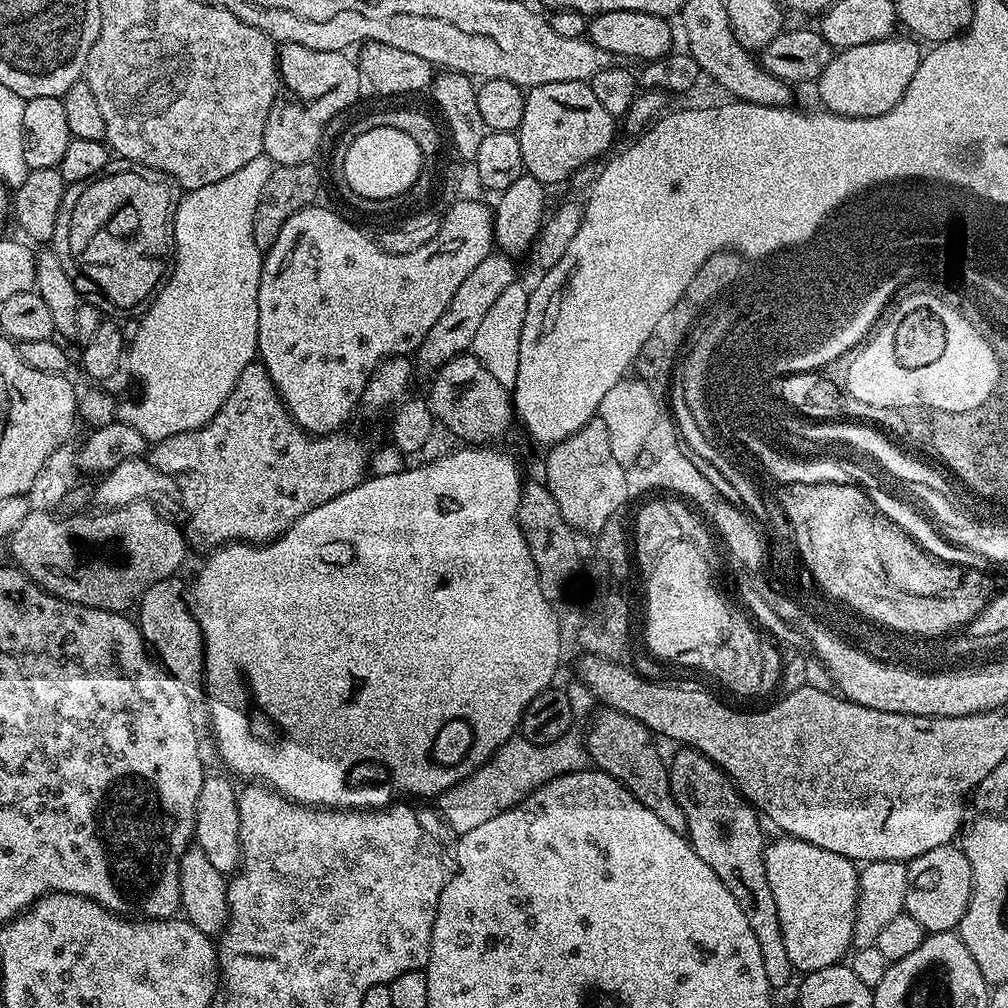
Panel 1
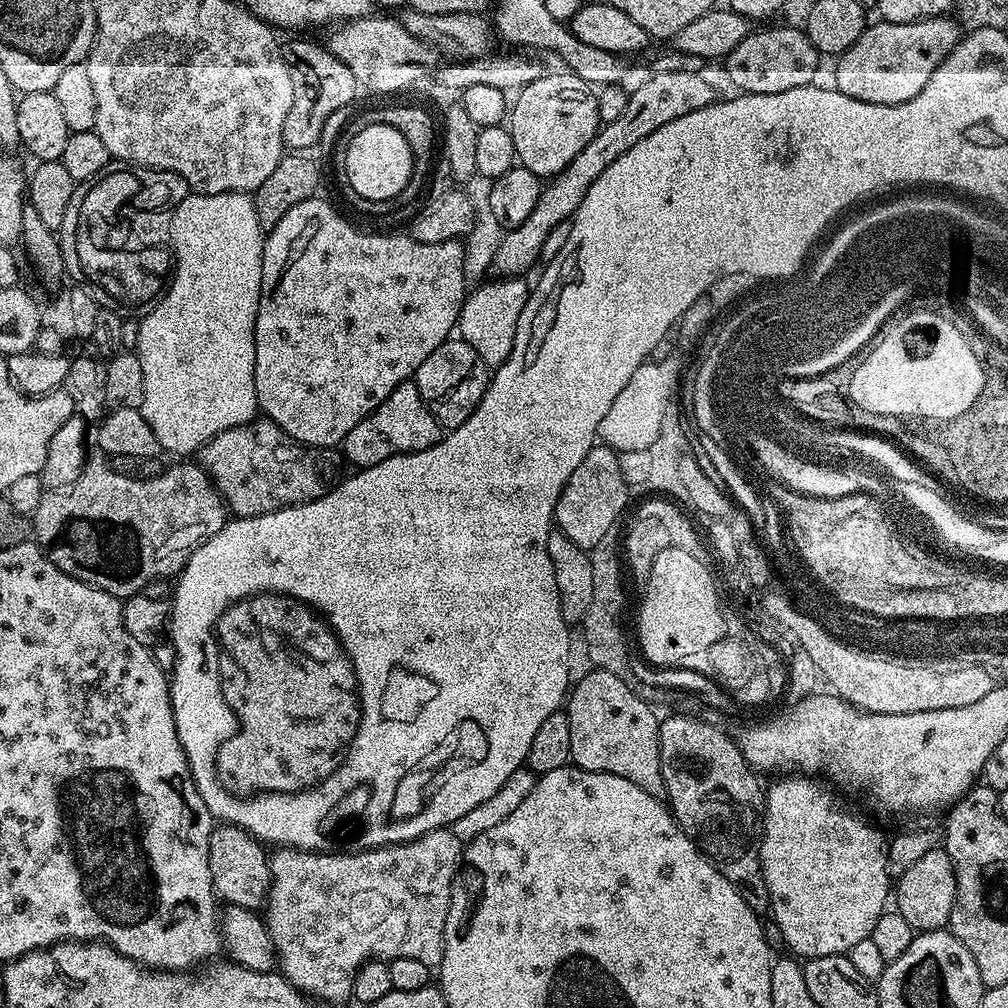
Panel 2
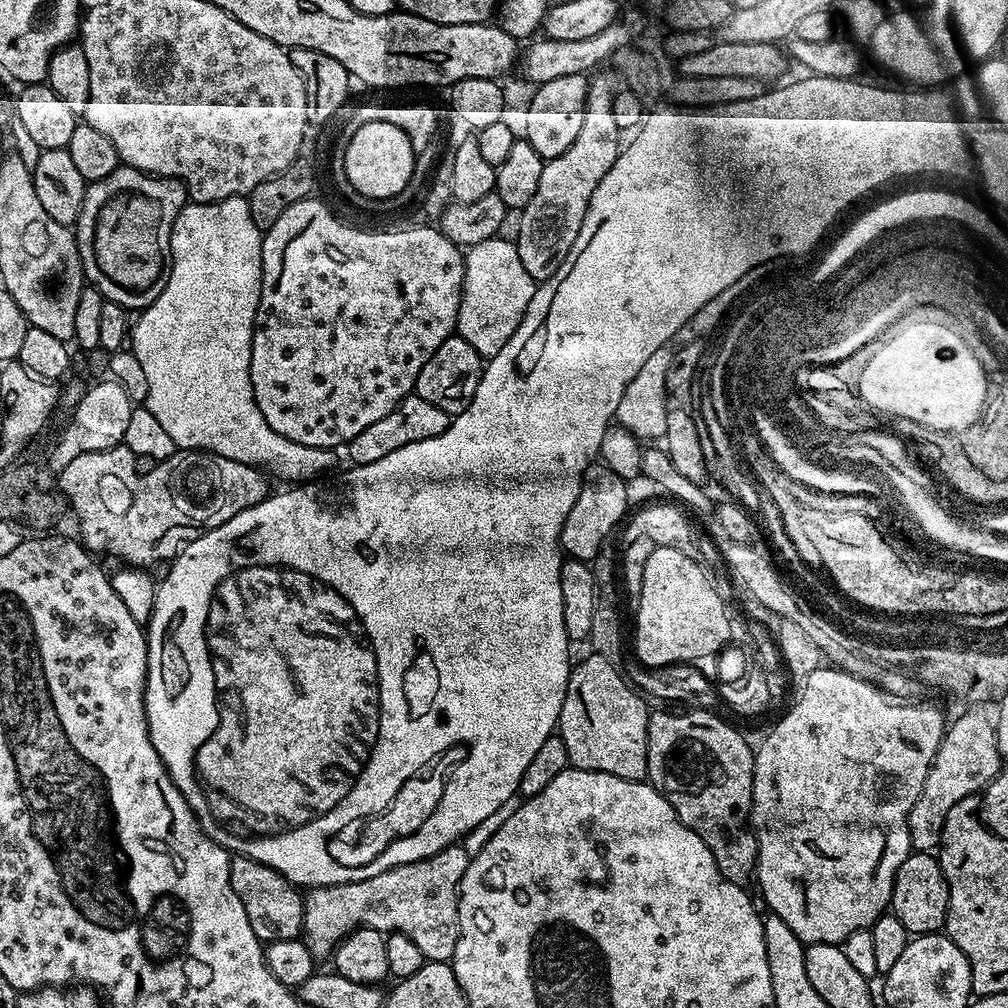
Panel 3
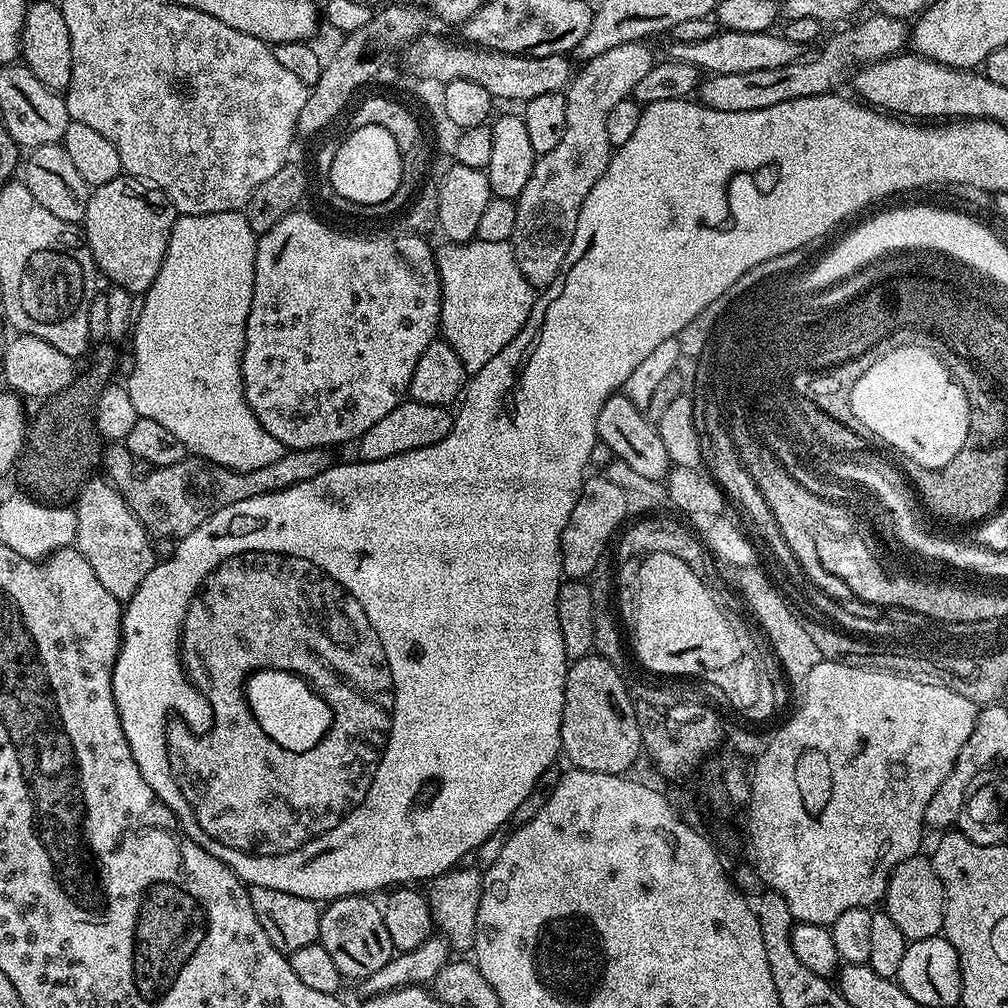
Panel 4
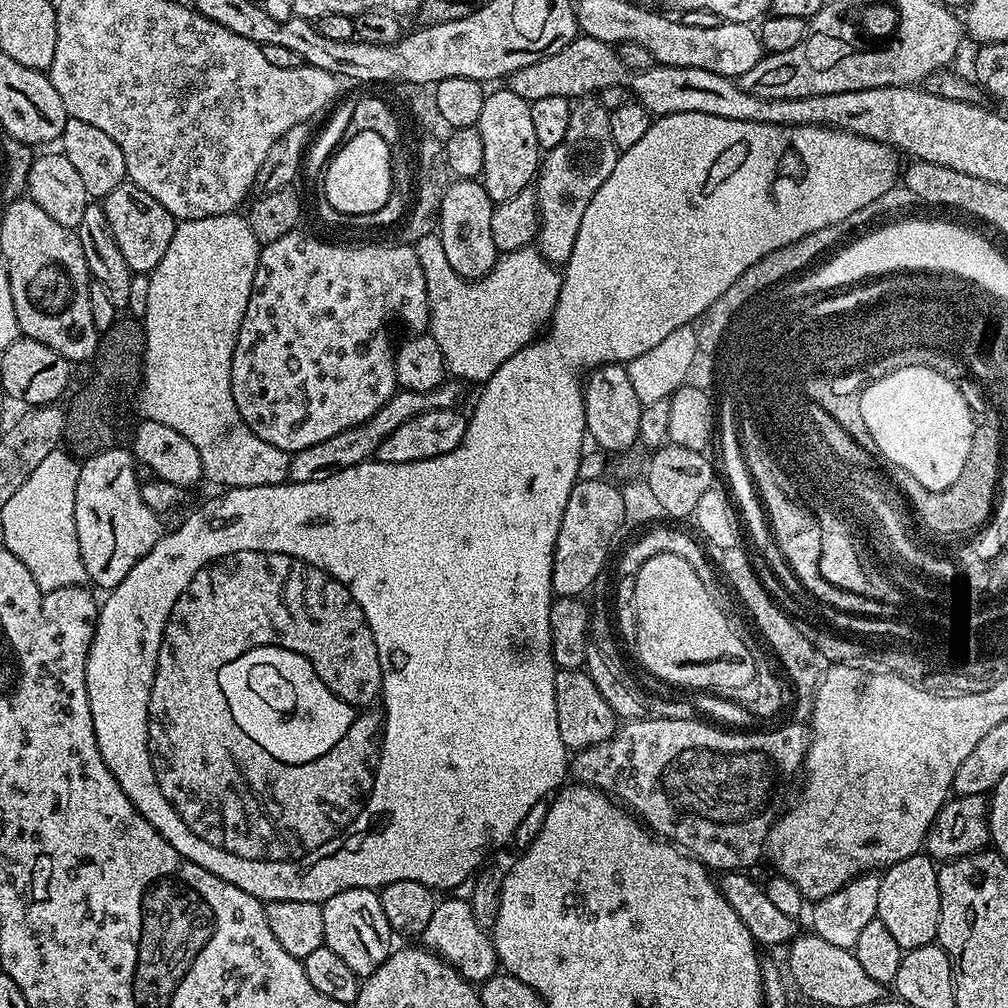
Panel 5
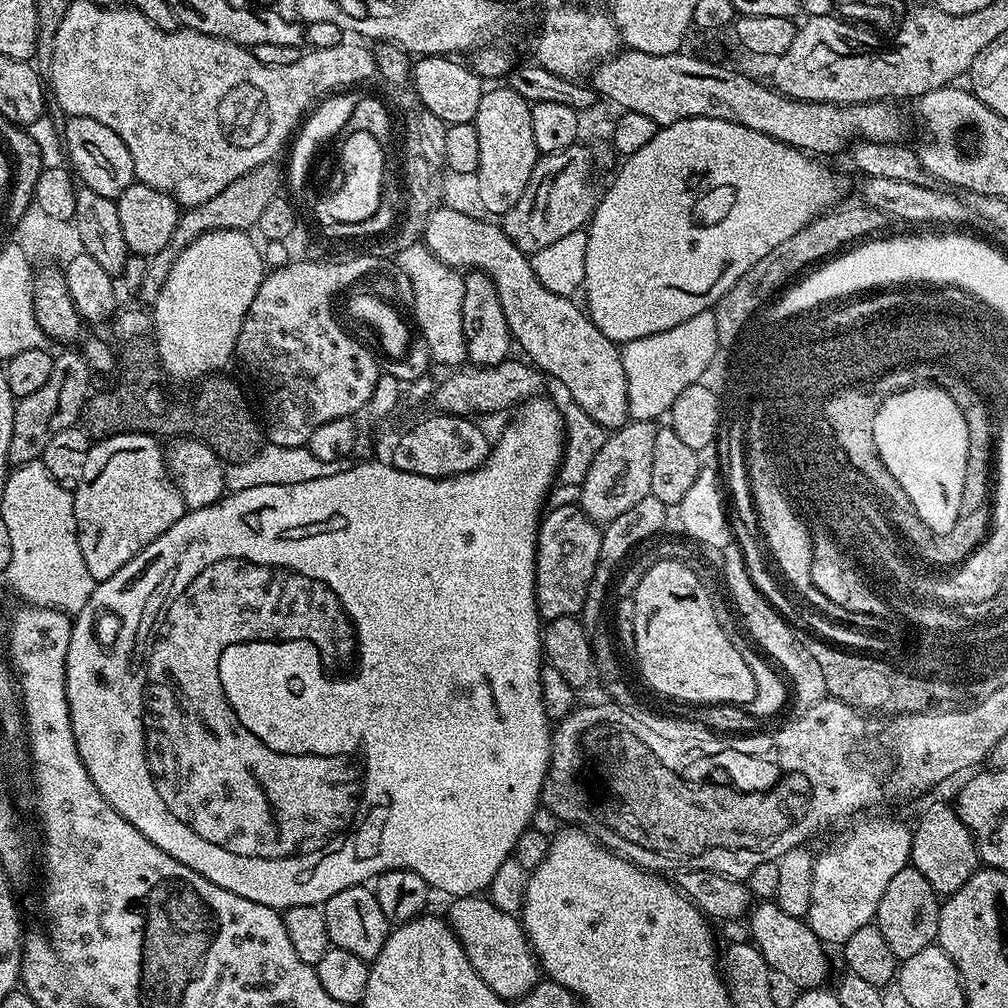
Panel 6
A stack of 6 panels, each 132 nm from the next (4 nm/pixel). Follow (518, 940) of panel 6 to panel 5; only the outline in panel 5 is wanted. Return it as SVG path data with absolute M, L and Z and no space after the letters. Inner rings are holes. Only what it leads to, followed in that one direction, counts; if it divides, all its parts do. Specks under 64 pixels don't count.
M441 899L426 925L422 944L428 951L443 958L454 970L458 970L458 974L462 974L462 978L466 978L473 986L479 986L497 975L498 961L489 929L482 927L478 918L474 918L474 910L467 899Z

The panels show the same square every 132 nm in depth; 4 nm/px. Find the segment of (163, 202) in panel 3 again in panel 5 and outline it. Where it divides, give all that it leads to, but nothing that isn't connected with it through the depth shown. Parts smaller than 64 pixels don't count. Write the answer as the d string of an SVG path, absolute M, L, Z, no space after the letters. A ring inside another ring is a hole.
M125 182L110 190L110 194L103 197L106 219L110 221L110 230L114 234L114 242L118 242L118 250L122 250L122 258L126 258L126 266L134 274L150 274L162 262L162 254L166 254L166 246L170 246L170 238L174 238L174 230L177 226L176 217L172 216L158 198L150 198L146 190L142 190L138 185Z

